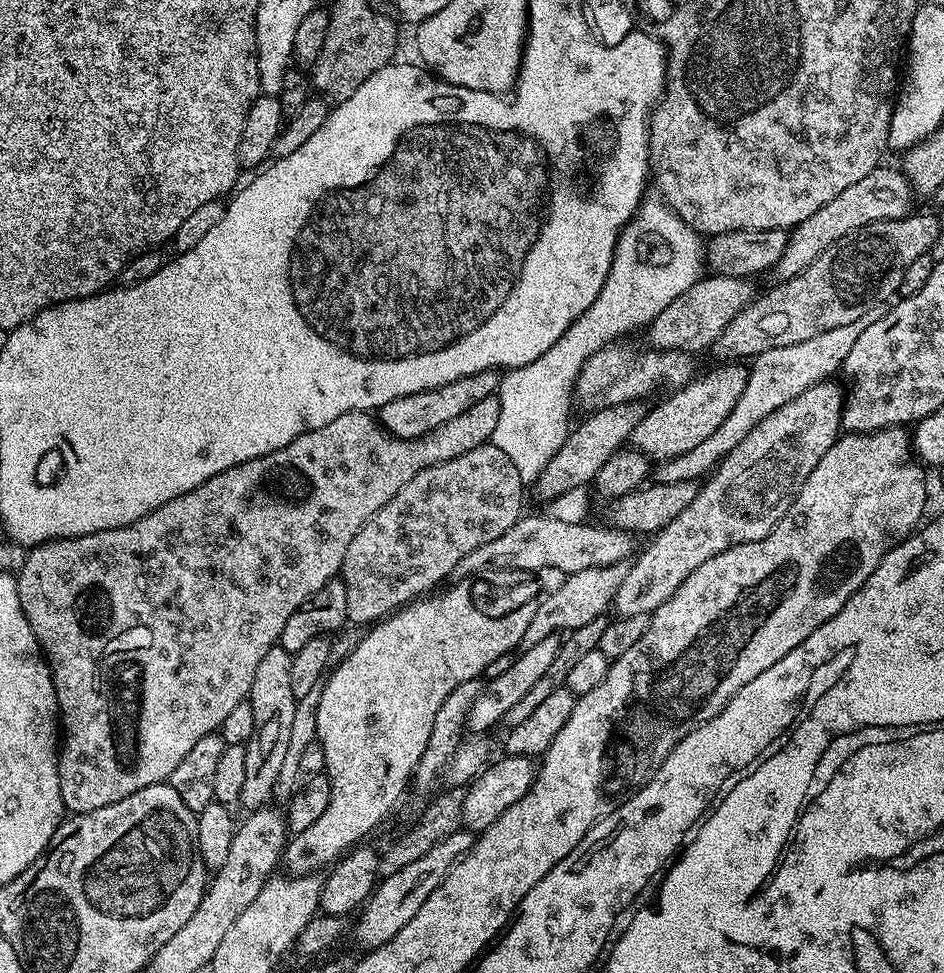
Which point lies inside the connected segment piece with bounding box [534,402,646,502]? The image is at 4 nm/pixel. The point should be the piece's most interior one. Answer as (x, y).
(588, 447)

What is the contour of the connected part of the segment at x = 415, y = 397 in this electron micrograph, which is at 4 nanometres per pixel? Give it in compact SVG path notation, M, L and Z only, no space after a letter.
M479 372L466 378L458 378L458 382L450 382L441 388L434 390L422 390L418 394L406 394L394 398L394 402L386 402L378 409L378 419L384 429L392 436L403 440L422 438L422 434L430 434L430 430L438 430L446 422L458 418L458 414L466 414L470 406L482 402L482 398L490 398L497 395L500 386L501 373Z

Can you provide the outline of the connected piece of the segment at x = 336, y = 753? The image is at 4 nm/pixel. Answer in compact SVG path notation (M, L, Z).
M492 568L488 572L478 572L474 576L461 576L455 581L457 584L449 583L441 596L428 594L423 598L417 598L410 604L405 604L396 609L391 616L384 617L383 620L371 625L368 632L361 640L357 639L352 646L352 652L339 661L327 673L326 679L320 688L318 698L318 710L316 711L316 738L319 740L322 750L326 754L326 766L324 772L330 782L330 806L326 806L326 811L314 821L314 826L309 826L306 830L295 833L287 841L282 853L282 864L289 873L296 876L306 876L319 873L319 868L327 869L336 863L341 856L352 851L357 847L366 836L370 835L384 819L392 812L392 807L400 800L400 795L404 792L404 787L409 787L413 779L418 762L422 758L422 750L430 742L430 730L434 730L434 714L438 714L438 709L442 702L446 702L450 690L462 686L462 682L470 682L483 677L483 672L491 666L495 660L500 660L511 648L519 649L524 642L526 626L530 626L530 618L534 618L534 610L538 603L537 585L530 579L526 572L500 572L497 568Z

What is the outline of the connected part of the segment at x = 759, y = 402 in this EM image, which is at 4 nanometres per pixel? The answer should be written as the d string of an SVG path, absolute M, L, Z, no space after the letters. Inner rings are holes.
M889 301L876 303L870 310L866 310L861 318L850 322L847 326L838 326L835 330L828 330L815 338L794 343L792 346L775 347L774 350L764 351L763 354L755 357L749 369L742 398L738 398L737 405L725 422L722 422L722 425L718 426L717 430L700 445L694 446L685 454L676 455L673 459L661 461L653 469L653 479L659 484L673 484L697 481L709 475L728 456L730 450L734 450L734 447L754 430L754 426L762 422L763 418L769 417L774 410L780 409L786 402L793 401L798 394L804 393L810 386L833 377L836 374L834 372L838 372L843 367L846 355L850 354L851 347L858 342L859 335L867 327L884 318L890 308Z

